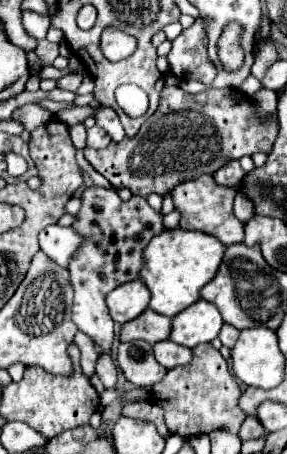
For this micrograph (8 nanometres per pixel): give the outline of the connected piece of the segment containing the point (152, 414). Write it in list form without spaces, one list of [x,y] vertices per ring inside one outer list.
[[[130,402],[122,408],[122,414],[128,418],[136,418],[136,420],[146,420],[152,422],[160,436],[166,438],[166,424],[164,424],[164,410],[156,408],[156,404],[152,402]]]

